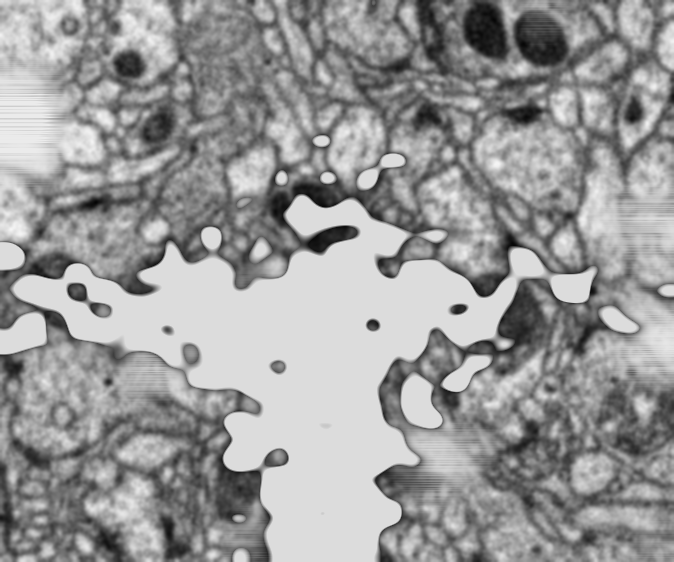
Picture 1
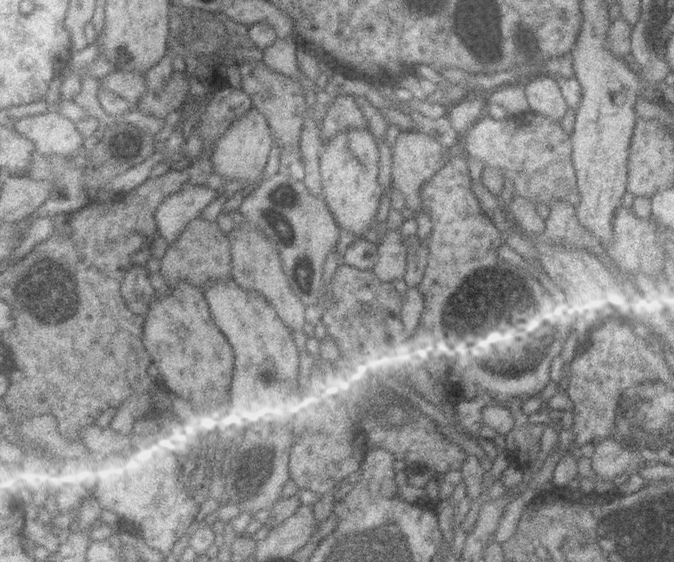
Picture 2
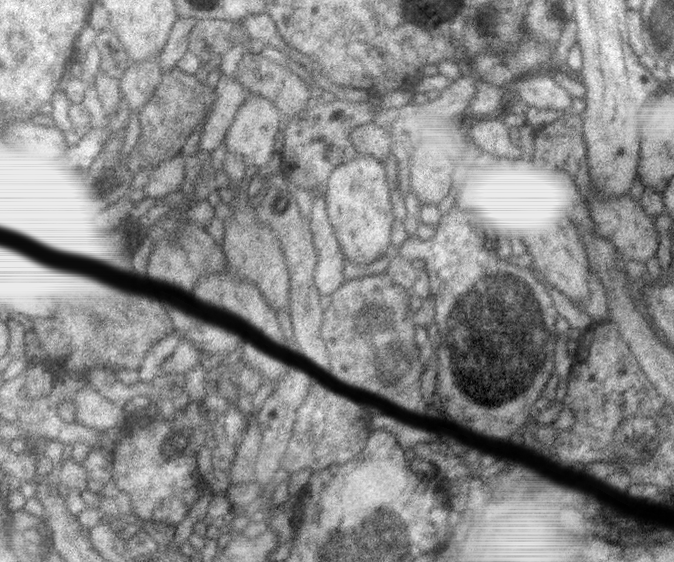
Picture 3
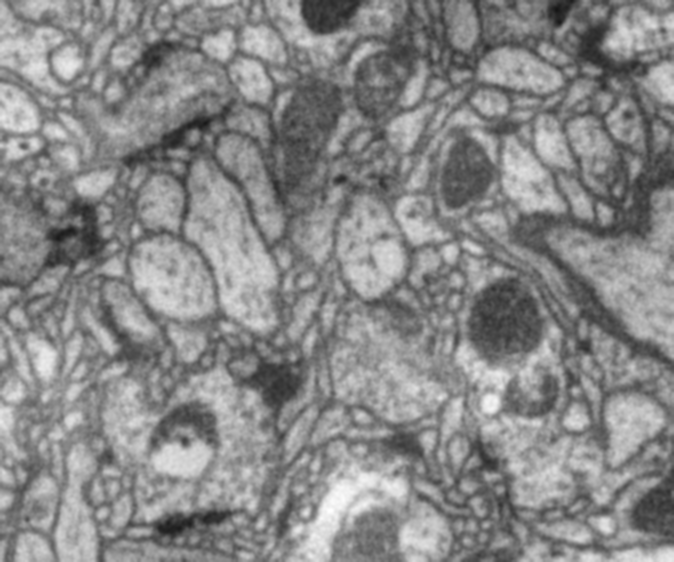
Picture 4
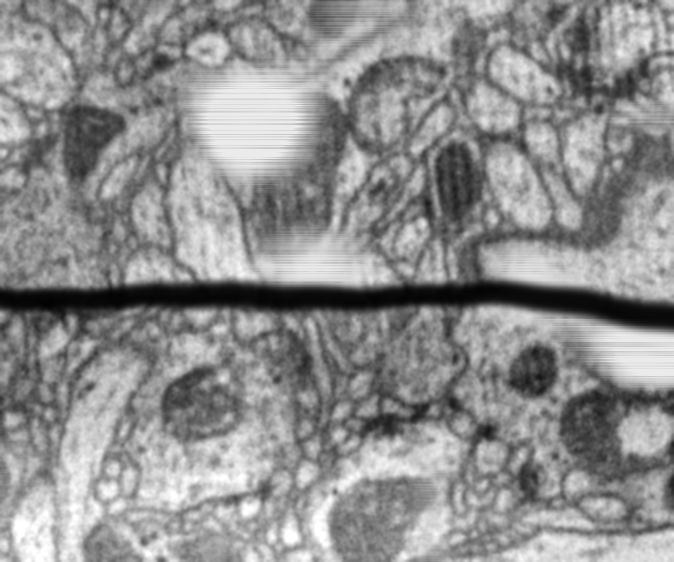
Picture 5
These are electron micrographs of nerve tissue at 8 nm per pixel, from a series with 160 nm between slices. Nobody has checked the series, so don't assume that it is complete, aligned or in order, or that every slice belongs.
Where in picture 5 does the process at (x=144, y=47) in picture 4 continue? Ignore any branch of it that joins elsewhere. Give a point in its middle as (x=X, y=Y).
(x=164, y=0)

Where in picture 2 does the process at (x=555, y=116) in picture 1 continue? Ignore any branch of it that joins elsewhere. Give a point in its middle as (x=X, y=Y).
(x=543, y=95)

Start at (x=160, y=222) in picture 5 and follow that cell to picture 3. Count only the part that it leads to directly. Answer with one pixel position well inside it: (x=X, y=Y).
(x=177, y=265)

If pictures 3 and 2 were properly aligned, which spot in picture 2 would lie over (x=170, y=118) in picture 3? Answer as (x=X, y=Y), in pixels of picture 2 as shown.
(x=166, y=105)

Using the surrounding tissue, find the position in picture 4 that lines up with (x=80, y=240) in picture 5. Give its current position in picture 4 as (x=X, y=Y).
(x=81, y=216)

